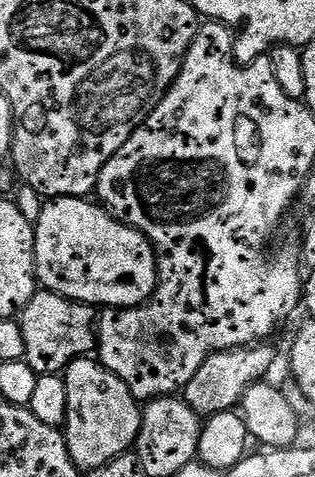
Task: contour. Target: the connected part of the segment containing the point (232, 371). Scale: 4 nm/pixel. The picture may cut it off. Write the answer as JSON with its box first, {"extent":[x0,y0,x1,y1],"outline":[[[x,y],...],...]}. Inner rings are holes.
{"extent":[183,343,277,418],"outline":[[[272,343],[251,344],[248,348],[232,348],[226,352],[216,352],[195,370],[195,378],[187,382],[183,399],[195,410],[198,416],[208,418],[224,412],[234,411],[240,405],[245,391],[253,384],[262,383],[277,360],[277,352]]]}

